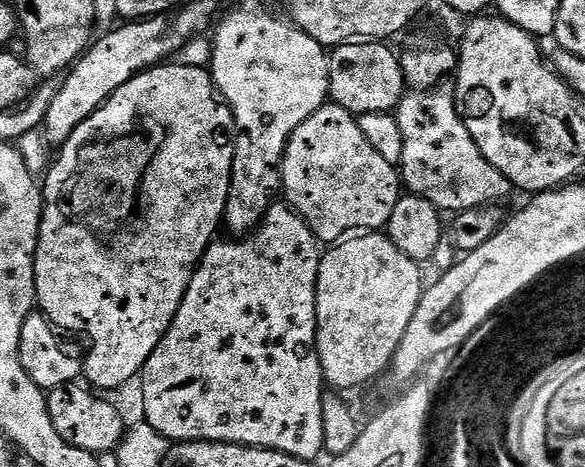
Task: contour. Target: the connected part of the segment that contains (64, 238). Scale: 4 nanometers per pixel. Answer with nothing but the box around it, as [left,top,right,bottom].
[34,64,236,392]

